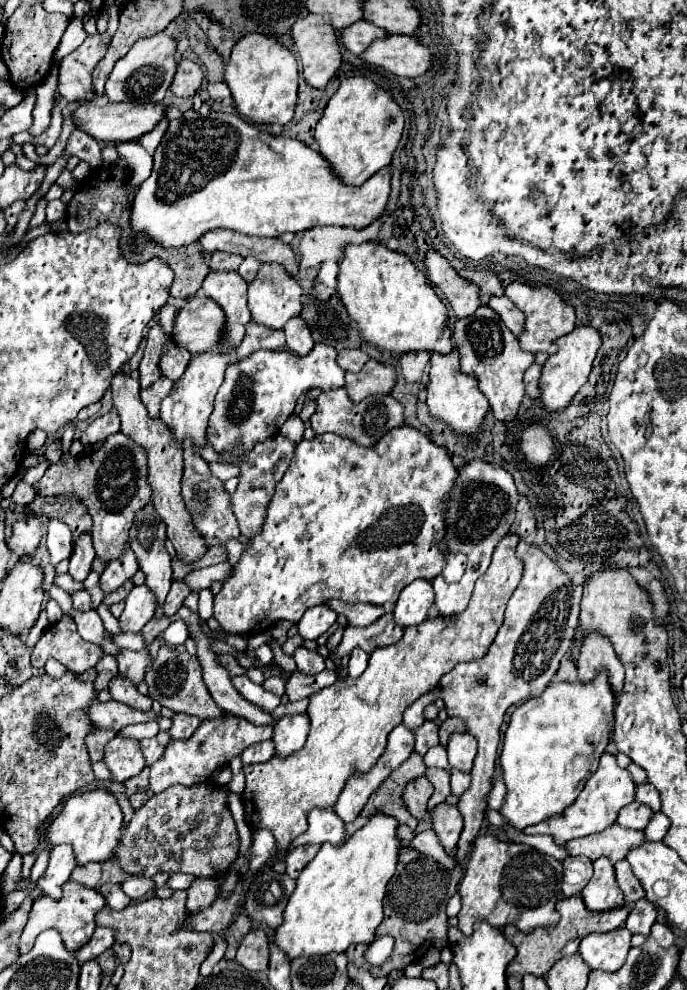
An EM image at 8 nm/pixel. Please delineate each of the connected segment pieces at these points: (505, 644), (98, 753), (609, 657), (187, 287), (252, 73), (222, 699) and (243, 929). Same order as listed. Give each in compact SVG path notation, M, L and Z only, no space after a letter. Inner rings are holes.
M520 541L516 555L524 563L524 575L508 601L504 623L488 653L470 663L458 663L442 677L438 689L432 691L434 697L444 699L448 717L460 717L468 731L478 739L478 755L470 771L472 783L458 801L458 811L464 817L464 831L460 835L456 853L458 861L464 861L470 853L484 821L486 795L490 789L490 779L494 777L492 773L500 743L500 725L504 721L506 709L510 705L538 697L548 687L560 667L560 659L570 649L570 641L578 625L582 587L574 585L570 577L560 571L556 561L544 555L536 545Z
M94 729L86 735L86 747L90 753L92 761L100 761L102 759L102 751L104 745L114 737L116 733L112 733L112 729Z
M592 633L580 647L578 679L590 683L598 673L608 673L608 683L614 695L620 697L624 687L624 667L620 665L620 659L616 657L610 641L606 637L600 637L598 633Z
M198 241L178 249L168 249L156 243L154 247L146 249L146 253L148 259L160 257L172 267L174 271L174 283L170 287L172 297L186 299L194 295L202 287L202 281L210 271L210 255L204 255L204 249L198 245Z
M258 33L244 35L232 49L224 79L242 117L264 125L286 125L292 121L298 99L298 65L294 55L278 41L272 41L272 37L260 37Z
M182 607L182 609L178 609L178 612L170 617L171 622L178 619L184 619L184 621L188 623L188 631L190 631L190 635L196 639L198 659L200 659L202 669L204 669L204 683L206 683L206 687L208 687L208 691L210 691L212 699L216 701L216 705L218 705L222 711L232 713L232 715L238 715L238 717L244 717L244 719L248 719L248 721L250 721L250 723L254 723L254 725L274 725L276 721L274 721L272 713L268 713L268 711L260 709L260 707L258 707L258 705L254 705L254 703L248 703L248 701L246 701L244 697L240 697L240 693L232 687L228 671L226 671L222 665L218 665L218 663L216 663L216 653L212 653L212 651L210 651L210 643L212 643L212 639L208 639L208 637L204 635L204 631L202 631L202 627L200 627L200 623L198 623L198 615L196 615L196 613L192 613L188 607Z
M242 911L242 913L238 915L238 919L236 919L236 921L226 929L226 933L224 933L224 939L226 939L226 943L228 943L228 949L226 949L224 959L234 959L236 949L238 949L242 937L250 931L250 927L252 927L252 921L250 921L250 917Z

